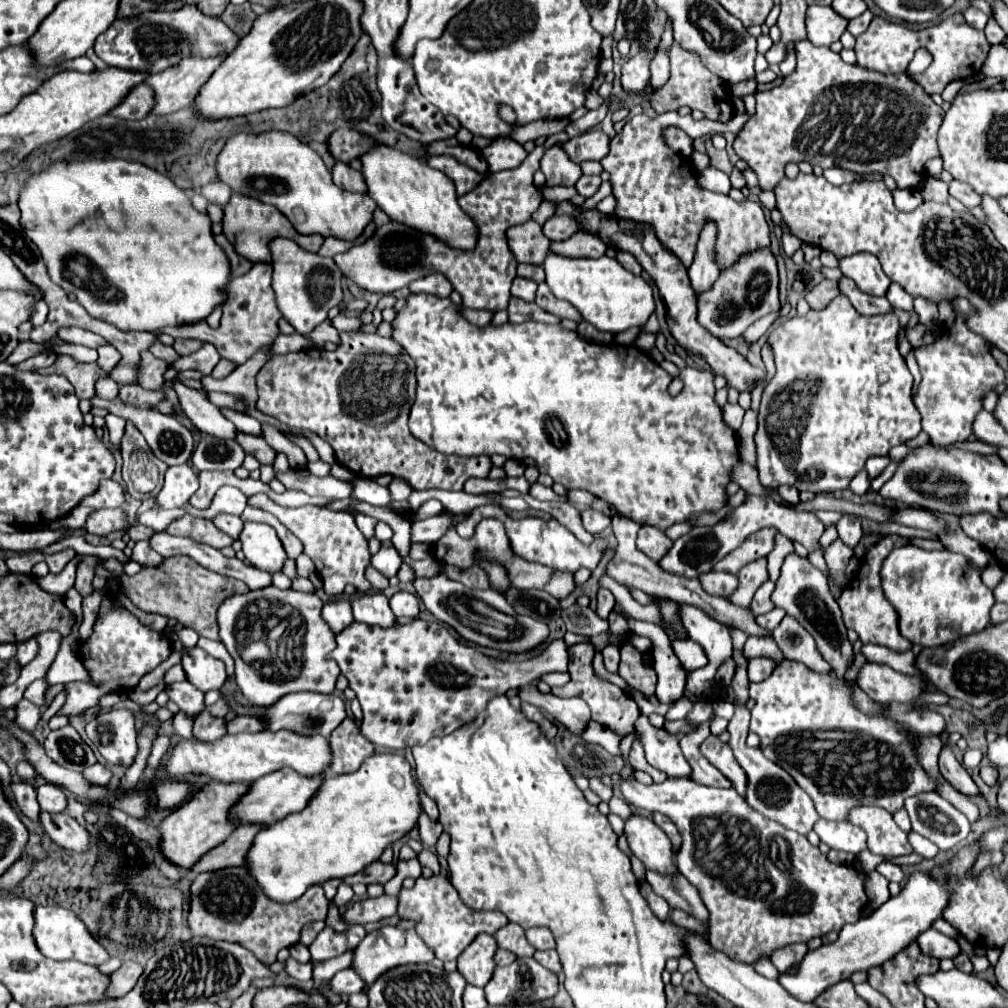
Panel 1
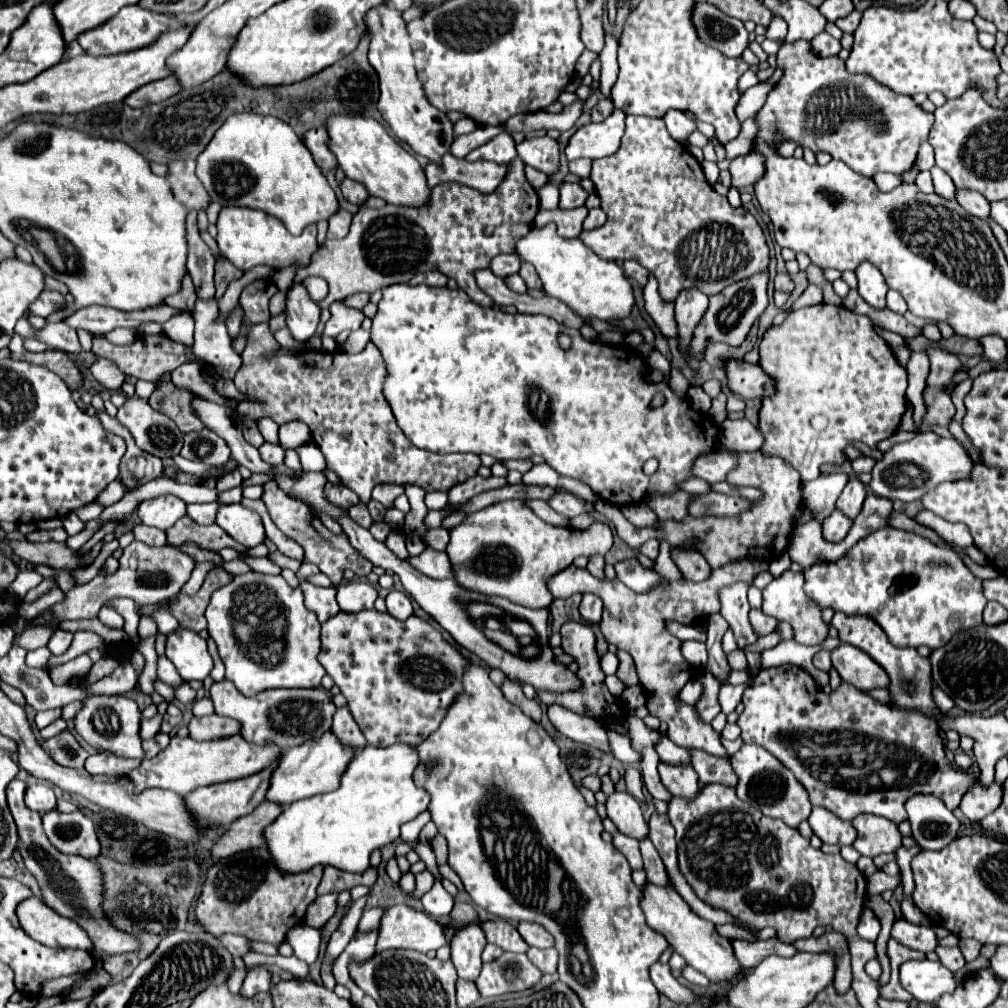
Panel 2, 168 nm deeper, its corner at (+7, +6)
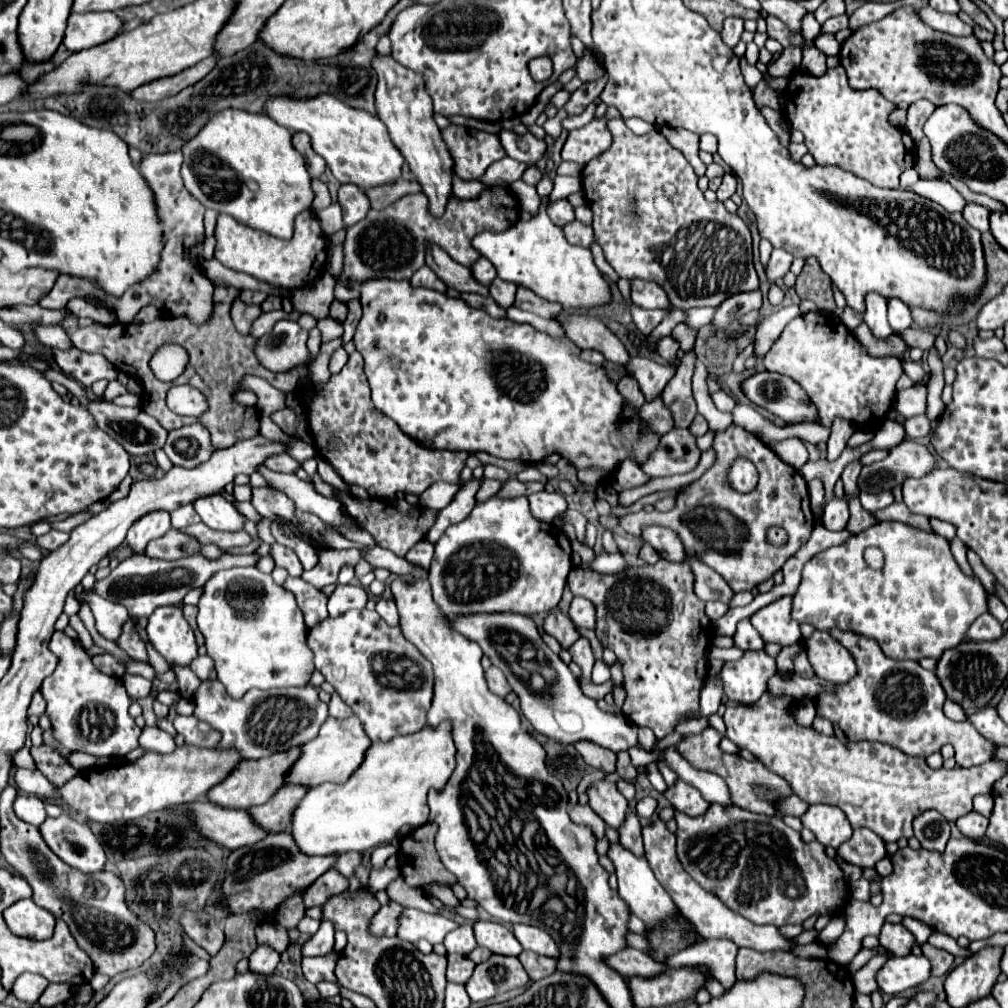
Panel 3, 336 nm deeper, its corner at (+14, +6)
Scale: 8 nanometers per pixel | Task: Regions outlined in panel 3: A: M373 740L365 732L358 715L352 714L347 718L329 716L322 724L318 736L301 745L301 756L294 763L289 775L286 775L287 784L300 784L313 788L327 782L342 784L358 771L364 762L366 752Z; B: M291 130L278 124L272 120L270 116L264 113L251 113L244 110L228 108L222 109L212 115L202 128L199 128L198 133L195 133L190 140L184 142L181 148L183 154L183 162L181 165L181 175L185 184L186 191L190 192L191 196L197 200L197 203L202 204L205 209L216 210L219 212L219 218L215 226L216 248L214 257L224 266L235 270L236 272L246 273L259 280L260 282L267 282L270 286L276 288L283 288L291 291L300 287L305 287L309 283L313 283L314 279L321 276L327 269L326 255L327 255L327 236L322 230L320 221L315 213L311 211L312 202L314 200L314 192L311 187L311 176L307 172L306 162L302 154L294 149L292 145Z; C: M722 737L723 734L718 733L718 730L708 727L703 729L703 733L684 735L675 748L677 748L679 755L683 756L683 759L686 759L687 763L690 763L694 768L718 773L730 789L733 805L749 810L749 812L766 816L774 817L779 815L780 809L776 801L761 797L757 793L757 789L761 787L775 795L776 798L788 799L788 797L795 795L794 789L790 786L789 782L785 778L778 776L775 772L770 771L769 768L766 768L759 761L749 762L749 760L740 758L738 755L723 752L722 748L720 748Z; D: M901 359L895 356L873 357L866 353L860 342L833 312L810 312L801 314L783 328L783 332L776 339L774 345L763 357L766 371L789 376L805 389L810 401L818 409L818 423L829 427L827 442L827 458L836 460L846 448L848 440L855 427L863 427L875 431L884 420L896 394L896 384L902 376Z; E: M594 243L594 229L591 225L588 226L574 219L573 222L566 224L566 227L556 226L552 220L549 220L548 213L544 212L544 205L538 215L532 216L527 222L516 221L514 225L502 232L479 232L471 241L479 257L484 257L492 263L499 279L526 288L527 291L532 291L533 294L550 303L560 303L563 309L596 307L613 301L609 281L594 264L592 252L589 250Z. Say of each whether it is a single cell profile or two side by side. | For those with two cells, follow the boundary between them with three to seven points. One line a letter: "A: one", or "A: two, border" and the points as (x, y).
A: one
B: two, border (310, 209), (296, 217), (288, 238), (255, 230), (229, 215), (219, 215)
C: one
D: two, border (855, 426), (846, 418), (837, 416), (829, 427)
E: two, border (562, 227), (563, 235), (571, 243), (582, 245), (588, 249)

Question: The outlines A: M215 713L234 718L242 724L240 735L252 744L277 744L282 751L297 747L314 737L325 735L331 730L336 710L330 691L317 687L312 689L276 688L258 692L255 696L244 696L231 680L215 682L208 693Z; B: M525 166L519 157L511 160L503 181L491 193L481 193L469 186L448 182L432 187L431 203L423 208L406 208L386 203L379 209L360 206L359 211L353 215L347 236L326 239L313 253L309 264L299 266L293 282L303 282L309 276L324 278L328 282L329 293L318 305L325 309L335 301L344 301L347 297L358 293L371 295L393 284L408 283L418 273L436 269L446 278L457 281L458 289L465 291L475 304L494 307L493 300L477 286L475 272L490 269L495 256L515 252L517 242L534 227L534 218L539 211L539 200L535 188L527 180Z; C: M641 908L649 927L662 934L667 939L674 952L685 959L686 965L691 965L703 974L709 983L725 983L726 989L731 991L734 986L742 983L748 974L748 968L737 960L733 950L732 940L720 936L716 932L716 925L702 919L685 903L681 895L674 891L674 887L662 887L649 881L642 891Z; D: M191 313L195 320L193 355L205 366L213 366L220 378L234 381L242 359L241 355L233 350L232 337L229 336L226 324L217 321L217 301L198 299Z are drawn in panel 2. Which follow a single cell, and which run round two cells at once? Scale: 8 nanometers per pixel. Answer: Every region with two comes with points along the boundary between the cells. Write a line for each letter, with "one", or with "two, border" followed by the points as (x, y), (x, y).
A: one
B: one
C: one
D: one

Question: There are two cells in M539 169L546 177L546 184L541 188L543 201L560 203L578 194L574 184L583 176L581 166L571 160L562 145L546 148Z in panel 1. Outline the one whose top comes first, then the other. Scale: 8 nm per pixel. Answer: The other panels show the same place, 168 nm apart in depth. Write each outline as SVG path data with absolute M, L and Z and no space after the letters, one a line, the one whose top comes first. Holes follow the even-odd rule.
M559 144L546 148L539 169L546 177L546 186L574 186L583 176L581 166L573 162Z
M544 186L541 188L543 201L551 203L560 203L577 195L574 186Z

